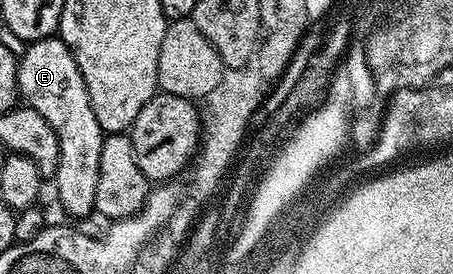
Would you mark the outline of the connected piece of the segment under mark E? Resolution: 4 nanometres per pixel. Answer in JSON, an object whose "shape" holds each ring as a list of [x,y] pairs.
{"shape":[[[47,38],[44,40],[35,40],[25,45],[24,51],[18,56],[18,95],[24,101],[25,107],[36,110],[52,130],[56,130],[58,139],[58,169],[54,172],[52,183],[58,187],[58,200],[62,203],[62,208],[70,216],[86,216],[94,212],[94,203],[96,202],[96,174],[100,170],[100,146],[102,145],[103,131],[100,122],[96,122],[96,114],[92,111],[92,102],[88,98],[88,86],[84,86],[84,78],[80,74],[80,66],[76,58],[70,53],[70,47],[60,38]]]}

